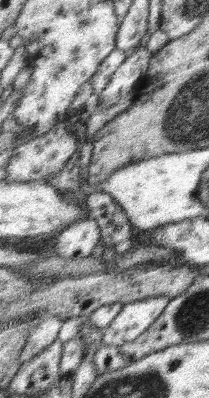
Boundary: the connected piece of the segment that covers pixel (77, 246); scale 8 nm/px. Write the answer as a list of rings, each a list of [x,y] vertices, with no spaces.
[[[90,218],[63,230],[55,250],[60,257],[80,259],[92,256],[100,241],[103,241],[101,226],[96,219]]]

